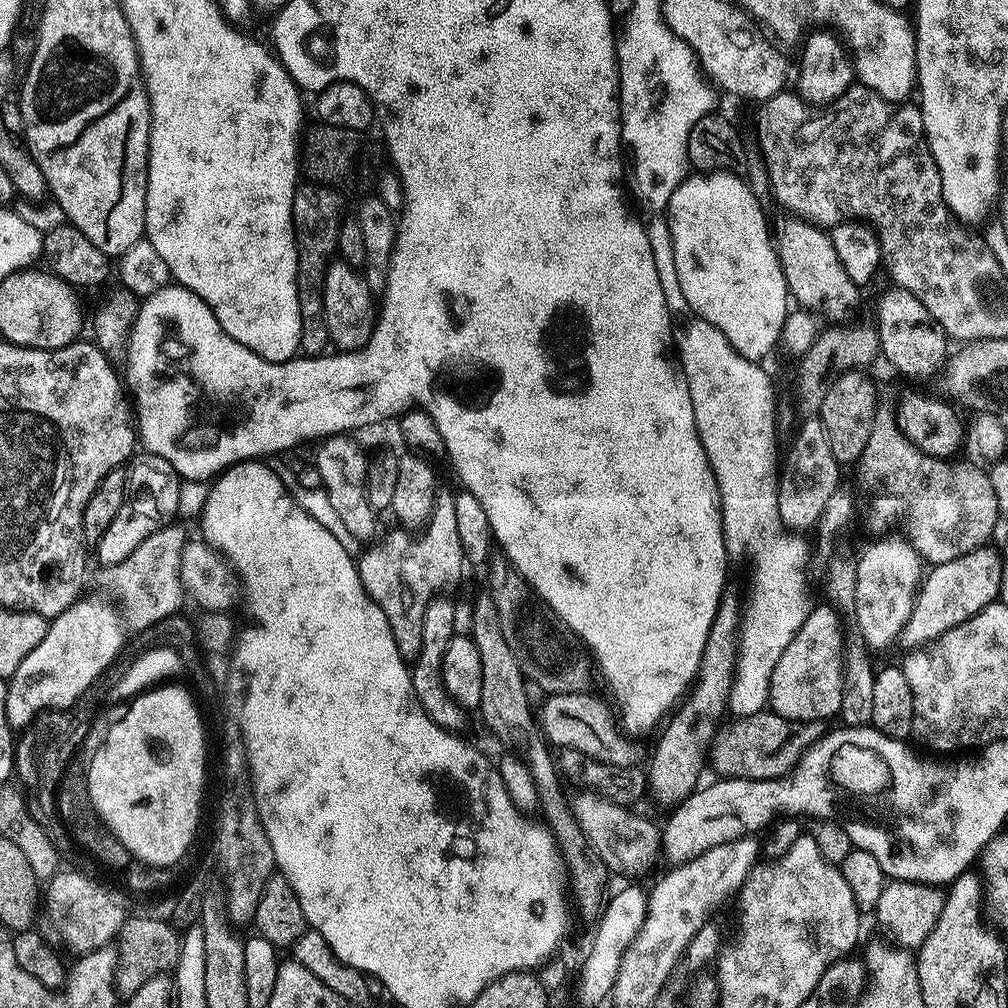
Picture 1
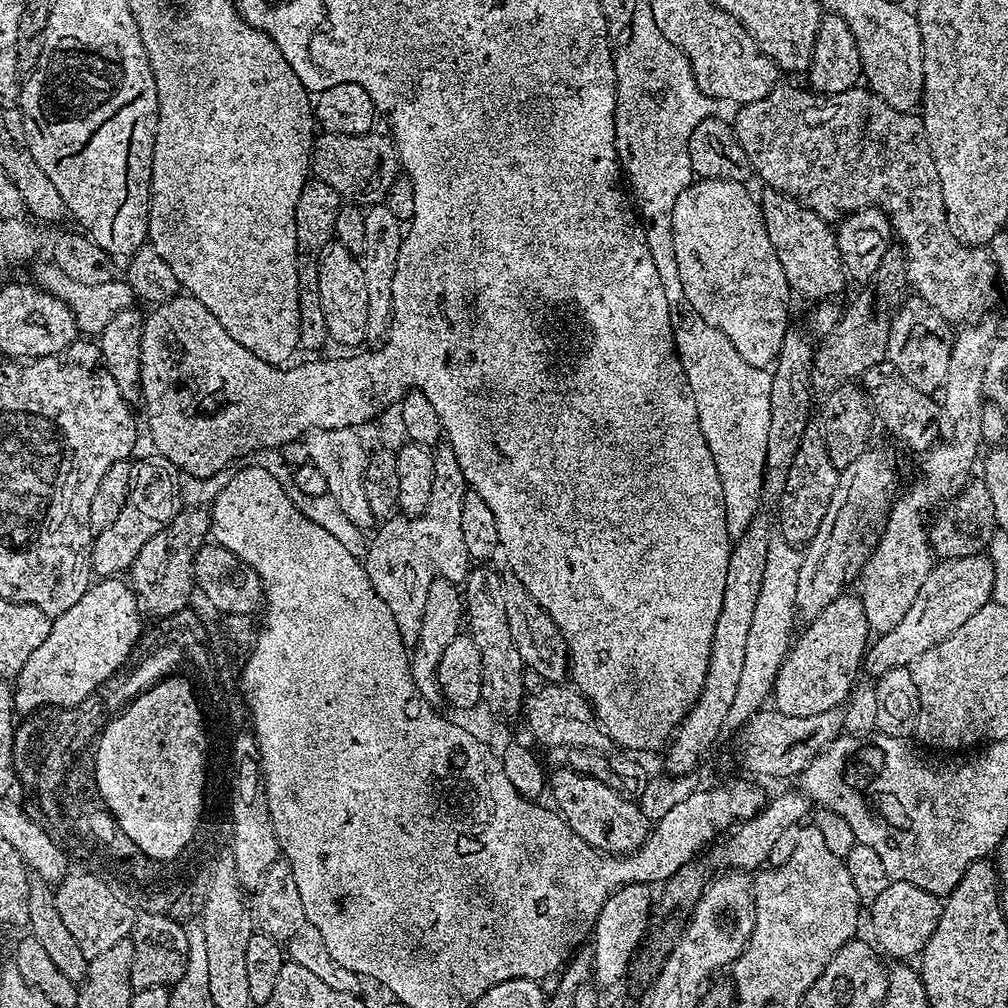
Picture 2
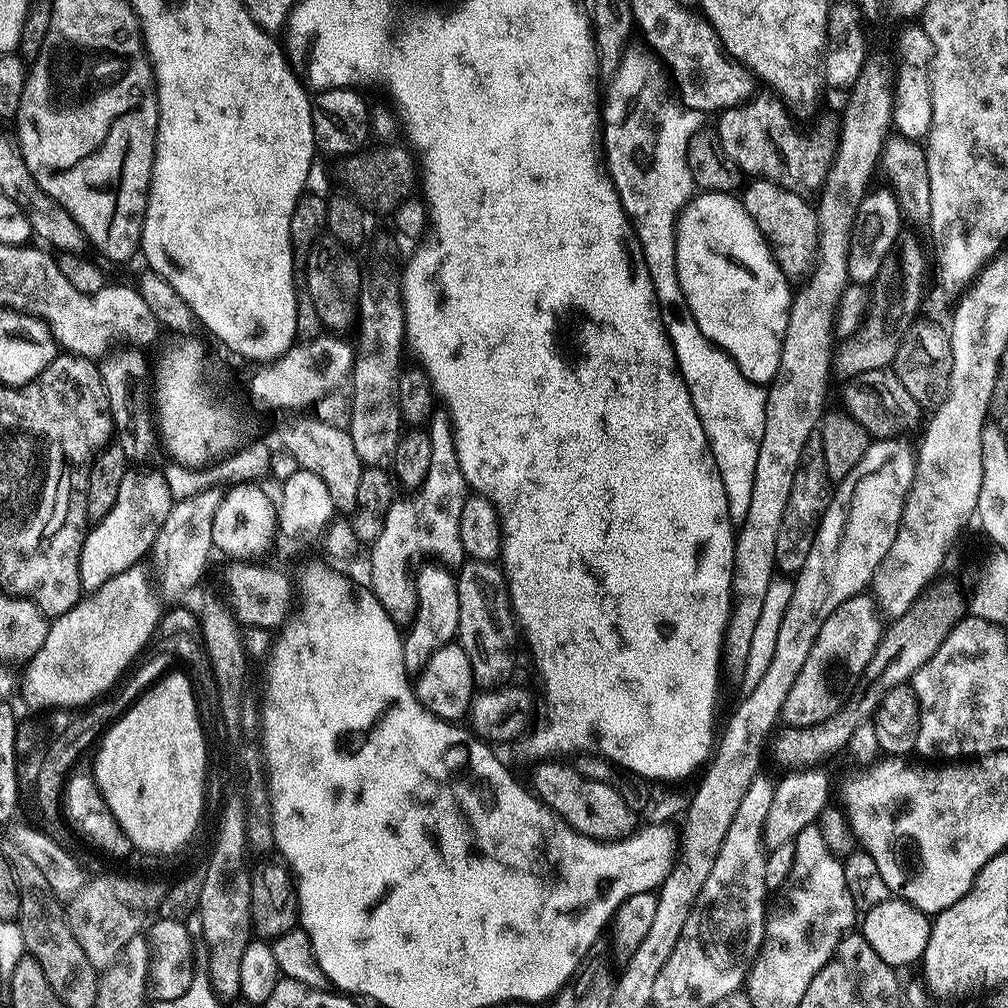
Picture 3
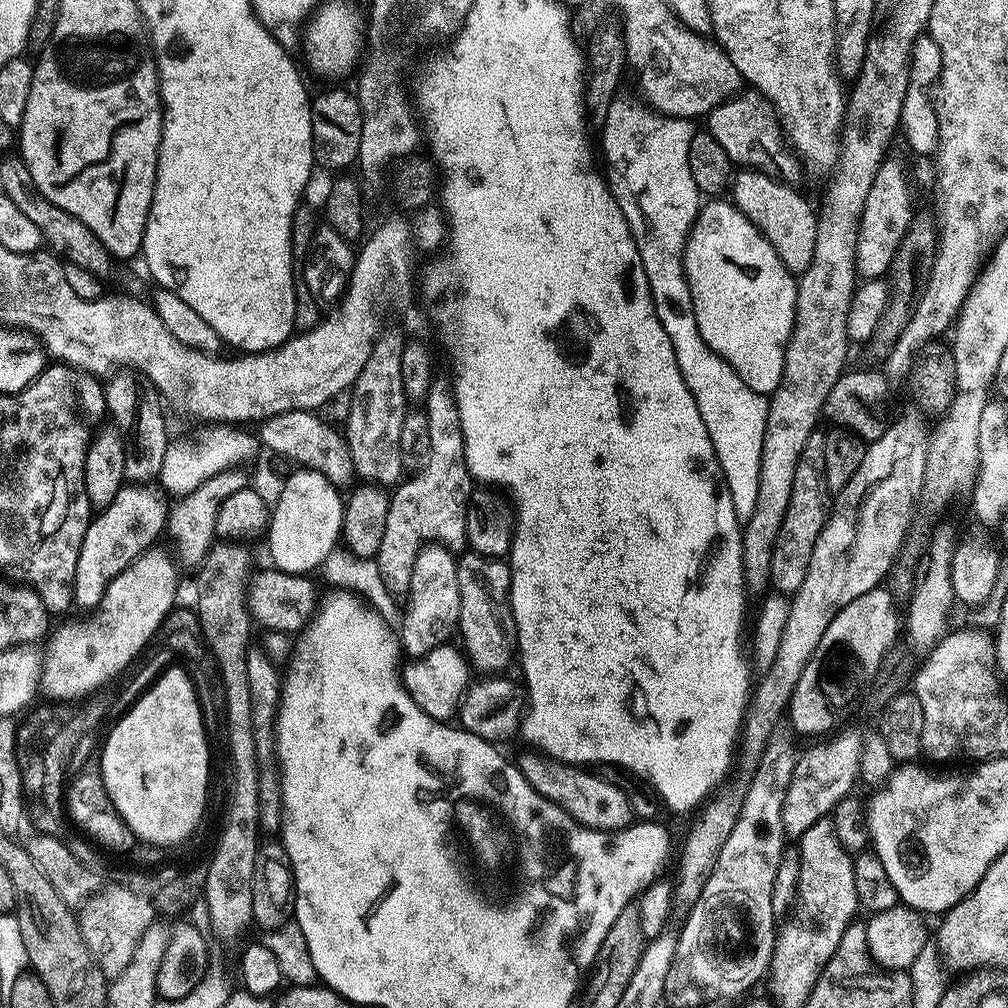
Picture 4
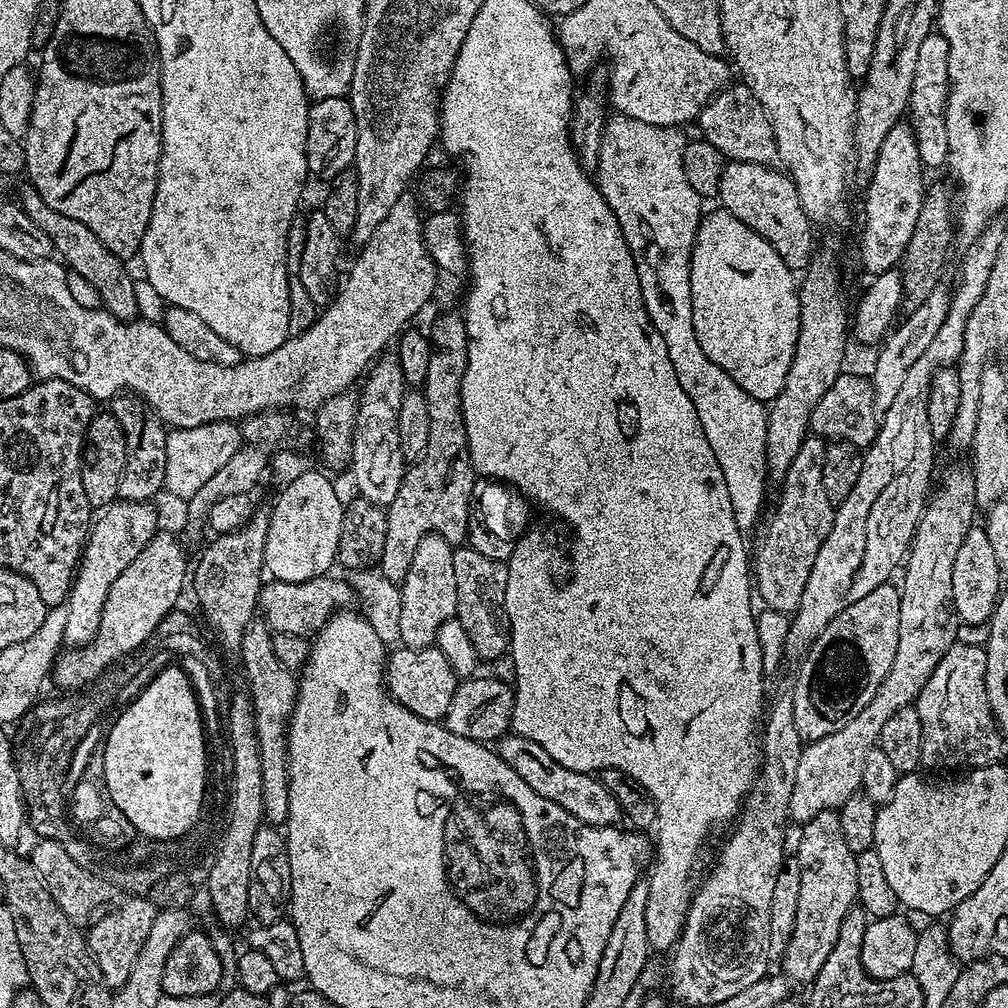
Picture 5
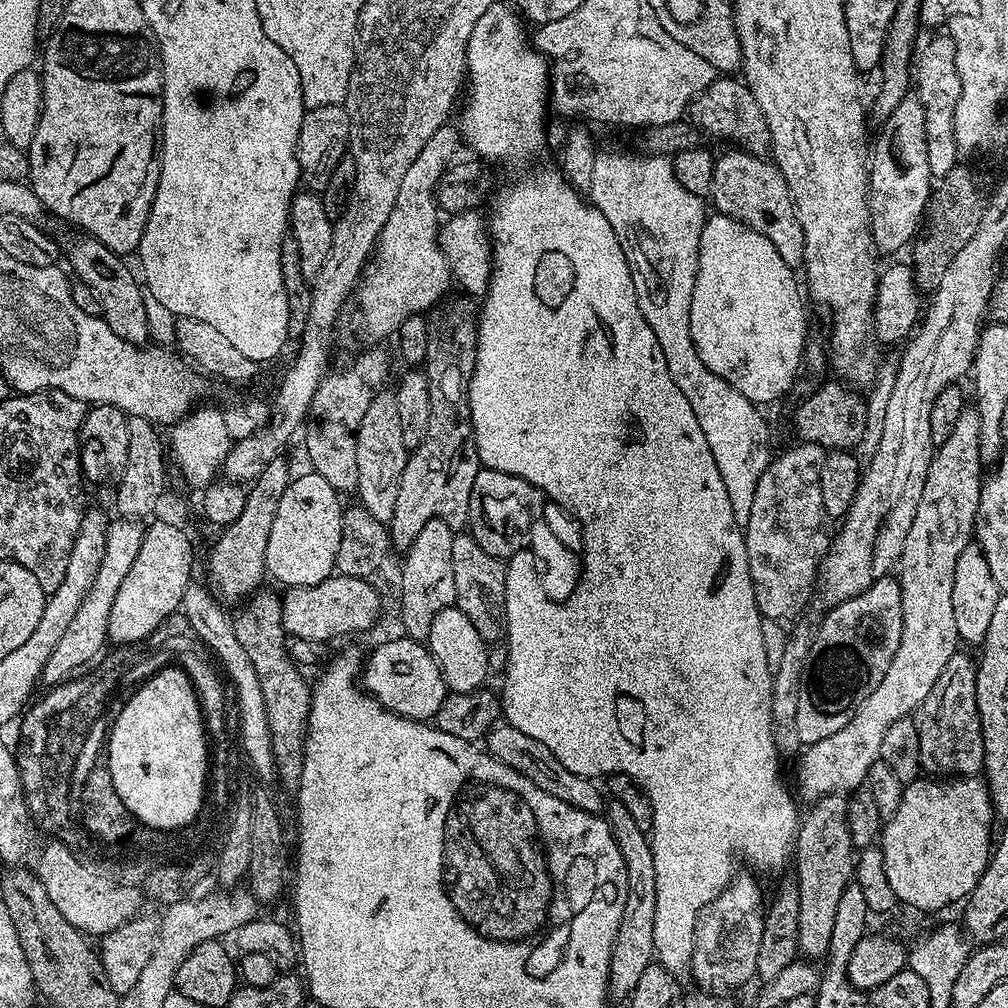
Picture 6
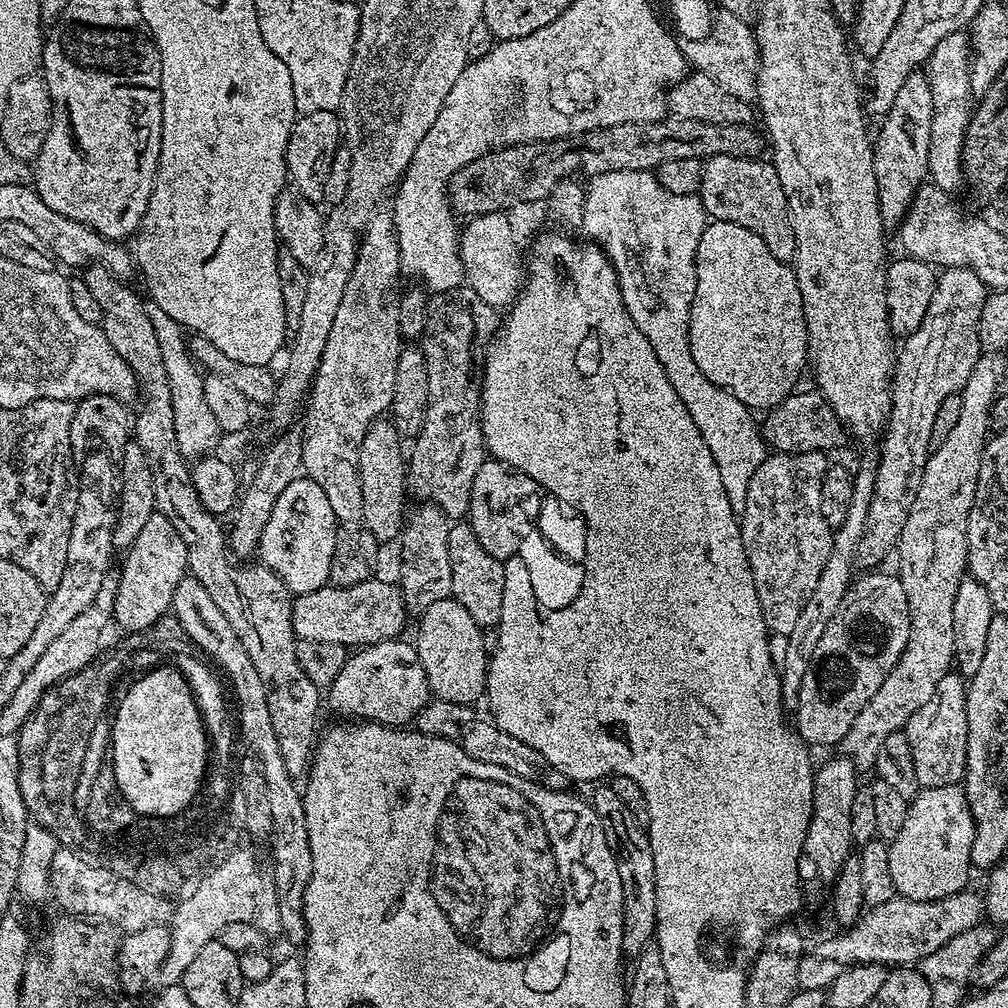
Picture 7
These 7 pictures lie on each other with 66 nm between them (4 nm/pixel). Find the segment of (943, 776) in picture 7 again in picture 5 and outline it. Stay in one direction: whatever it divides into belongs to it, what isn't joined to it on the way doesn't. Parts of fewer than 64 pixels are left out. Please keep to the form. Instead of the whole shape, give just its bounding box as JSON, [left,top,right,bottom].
[915,643,997,764]

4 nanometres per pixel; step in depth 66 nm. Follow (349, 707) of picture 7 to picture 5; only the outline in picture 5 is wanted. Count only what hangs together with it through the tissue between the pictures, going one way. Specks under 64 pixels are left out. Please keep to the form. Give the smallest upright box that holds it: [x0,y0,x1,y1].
[386,647,458,721]

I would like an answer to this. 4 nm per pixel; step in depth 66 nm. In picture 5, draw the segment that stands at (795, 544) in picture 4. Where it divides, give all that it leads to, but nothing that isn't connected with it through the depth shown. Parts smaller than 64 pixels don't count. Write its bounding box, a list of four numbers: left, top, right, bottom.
[754,435,834,613]

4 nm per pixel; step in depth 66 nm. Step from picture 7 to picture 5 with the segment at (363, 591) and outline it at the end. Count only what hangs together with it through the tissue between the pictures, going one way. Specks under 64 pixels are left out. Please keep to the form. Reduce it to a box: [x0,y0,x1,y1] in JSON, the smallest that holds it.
[258,574,354,637]

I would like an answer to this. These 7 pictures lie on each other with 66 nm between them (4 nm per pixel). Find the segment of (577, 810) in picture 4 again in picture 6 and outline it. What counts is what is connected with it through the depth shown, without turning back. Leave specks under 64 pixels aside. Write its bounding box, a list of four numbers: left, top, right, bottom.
[484,722,604,815]

